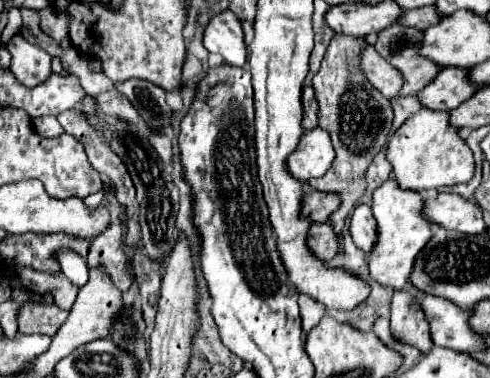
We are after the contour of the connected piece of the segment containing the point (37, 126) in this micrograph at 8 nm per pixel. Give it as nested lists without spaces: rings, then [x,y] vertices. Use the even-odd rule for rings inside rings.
[[[56,117],[34,119],[34,131],[42,137],[60,137],[64,133],[64,129],[62,129],[62,125],[58,123]]]

